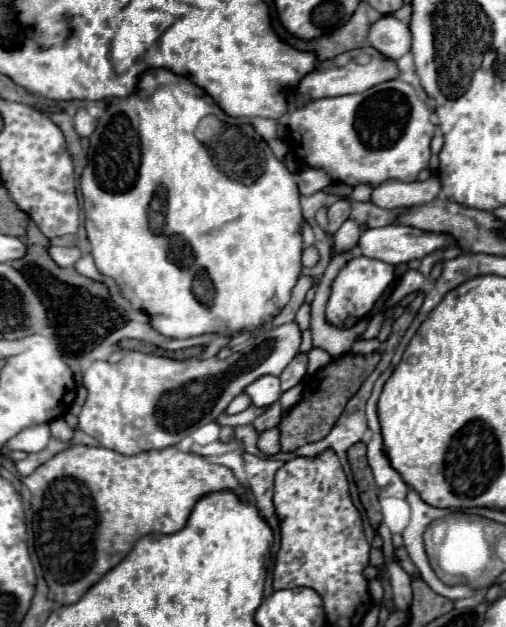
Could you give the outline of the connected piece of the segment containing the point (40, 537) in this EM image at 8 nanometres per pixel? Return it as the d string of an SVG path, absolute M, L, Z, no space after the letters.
M71 446L55 454L47 464L41 464L29 478L23 480L33 494L33 532L35 550L47 572L47 586L51 588L49 600L57 604L75 604L91 586L95 586L111 568L115 568L133 550L137 536L149 532L173 534L179 532L197 504L199 498L211 492L235 492L245 496L247 490L233 474L233 470L213 464L199 454L181 452L177 446L163 450L149 450L135 456L123 456L103 446Z

